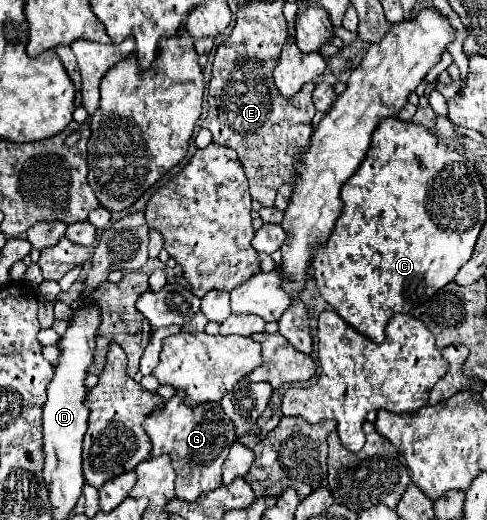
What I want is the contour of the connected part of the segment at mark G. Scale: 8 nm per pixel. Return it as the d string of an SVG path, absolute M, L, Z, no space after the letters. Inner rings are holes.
M178 390L162 410L156 410L150 418L146 418L142 426L152 442L150 458L168 454L172 460L172 466L176 470L176 490L178 500L194 502L198 496L216 490L220 486L222 474L220 466L226 460L234 438L234 424L224 414L220 402L206 402L206 406L186 406L184 394Z

